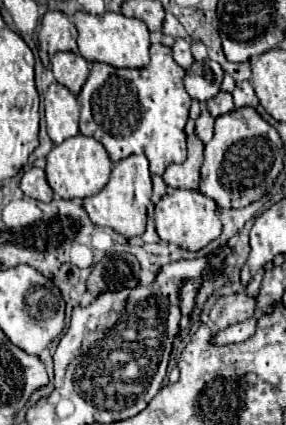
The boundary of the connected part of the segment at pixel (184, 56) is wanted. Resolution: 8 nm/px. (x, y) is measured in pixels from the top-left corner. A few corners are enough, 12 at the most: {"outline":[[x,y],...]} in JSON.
{"outline":[[177,38],[173,44],[173,60],[181,68],[193,62],[187,40]]}

